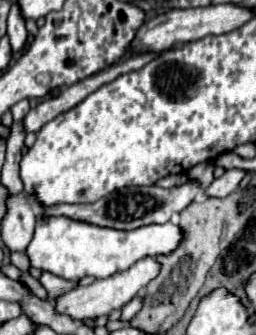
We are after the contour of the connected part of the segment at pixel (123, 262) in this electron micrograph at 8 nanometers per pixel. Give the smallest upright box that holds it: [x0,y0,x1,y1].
[26,216,184,282]

